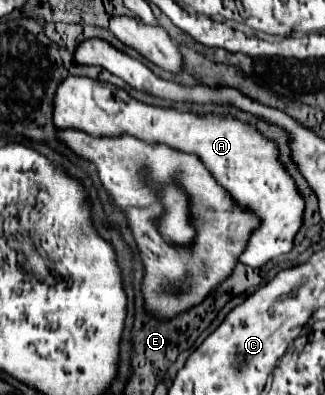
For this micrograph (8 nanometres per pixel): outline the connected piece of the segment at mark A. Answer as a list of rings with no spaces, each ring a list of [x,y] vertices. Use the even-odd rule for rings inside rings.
[[[68,77],[58,89],[54,97],[54,125],[60,129],[80,129],[92,137],[120,137],[132,135],[146,143],[162,143],[170,149],[192,153],[200,157],[204,167],[208,167],[210,175],[216,179],[220,187],[248,213],[258,217],[258,225],[250,235],[248,245],[238,255],[238,261],[250,267],[262,267],[266,261],[276,255],[288,253],[294,243],[294,235],[302,225],[304,199],[296,189],[294,179],[286,173],[286,169],[278,161],[278,149],[266,137],[262,137],[250,125],[236,121],[232,117],[216,117],[216,115],[194,115],[182,113],[176,109],[152,107],[132,99],[124,89],[114,85],[94,83],[88,77]],[[94,87],[108,87],[118,103],[118,113],[110,115],[94,101]]]

